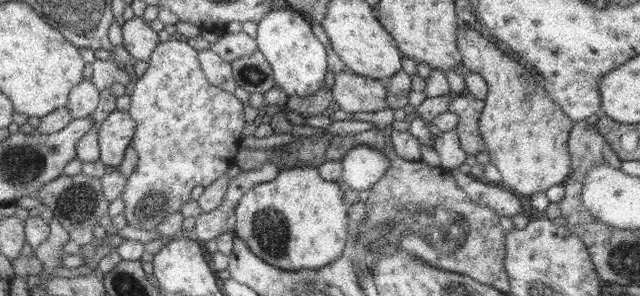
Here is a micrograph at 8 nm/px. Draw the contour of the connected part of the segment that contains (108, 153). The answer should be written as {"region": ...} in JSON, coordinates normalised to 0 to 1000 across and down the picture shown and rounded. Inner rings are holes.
{"region":[[[181,368],[152,426],[152,443],[155,537],[166,561],[183,568],[194,541],[197,500],[205,493],[213,446],[213,409],[202,378]]]}

